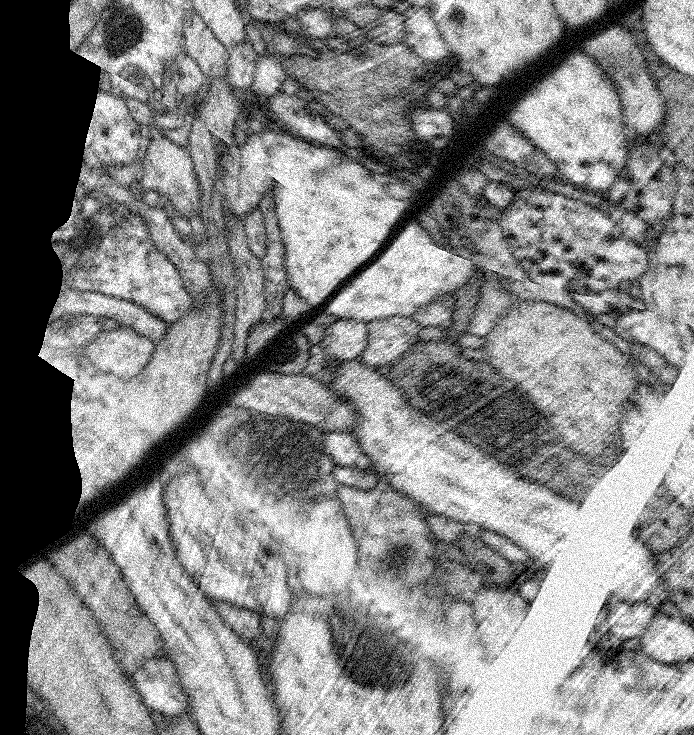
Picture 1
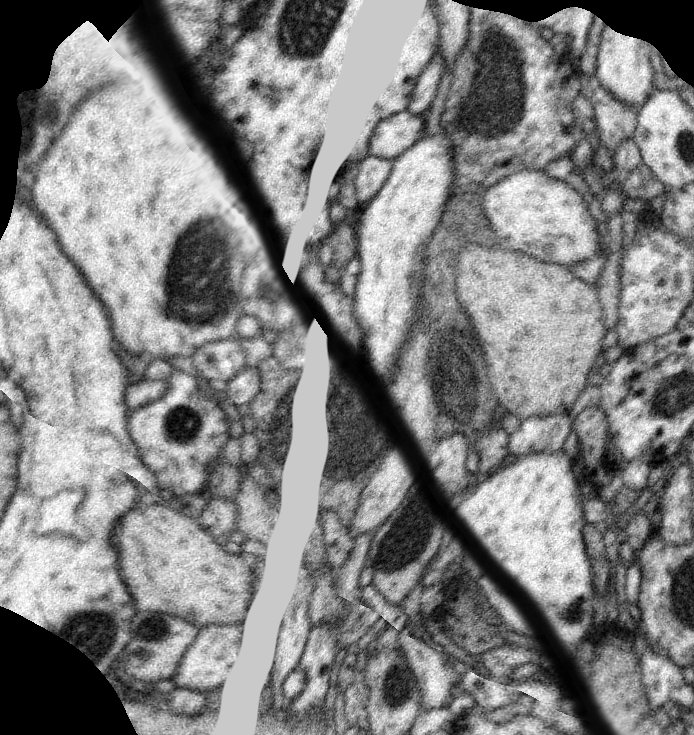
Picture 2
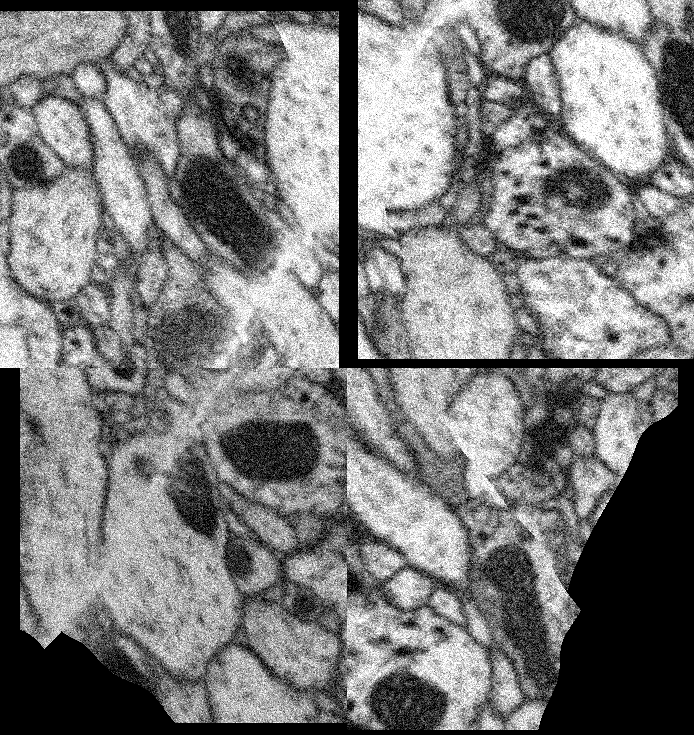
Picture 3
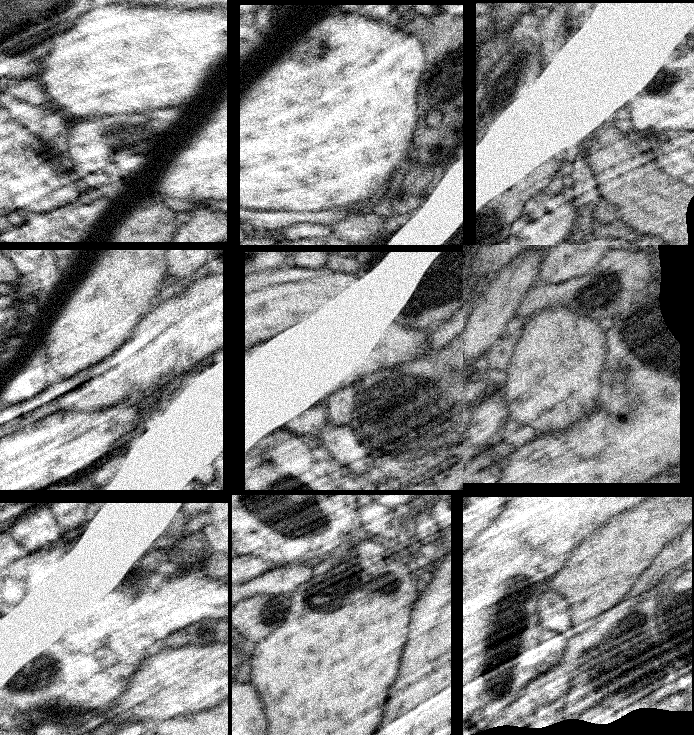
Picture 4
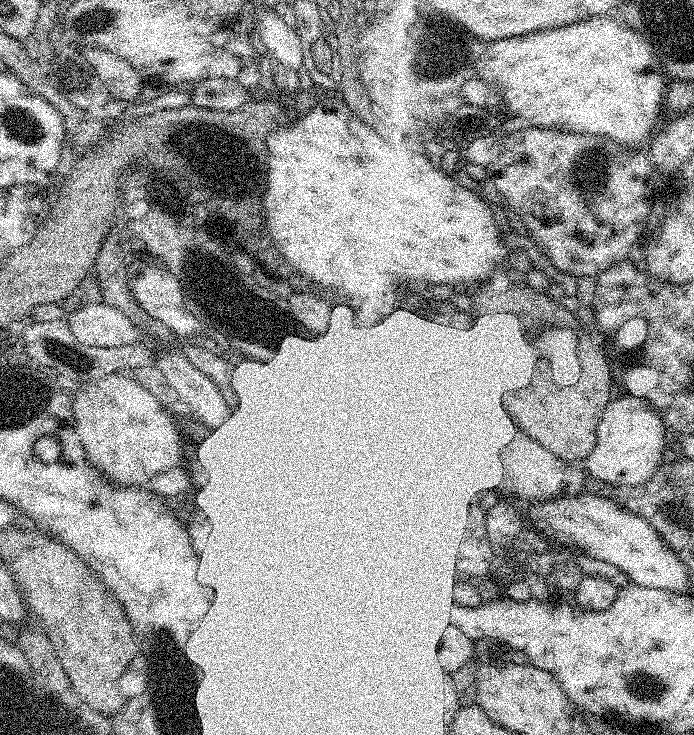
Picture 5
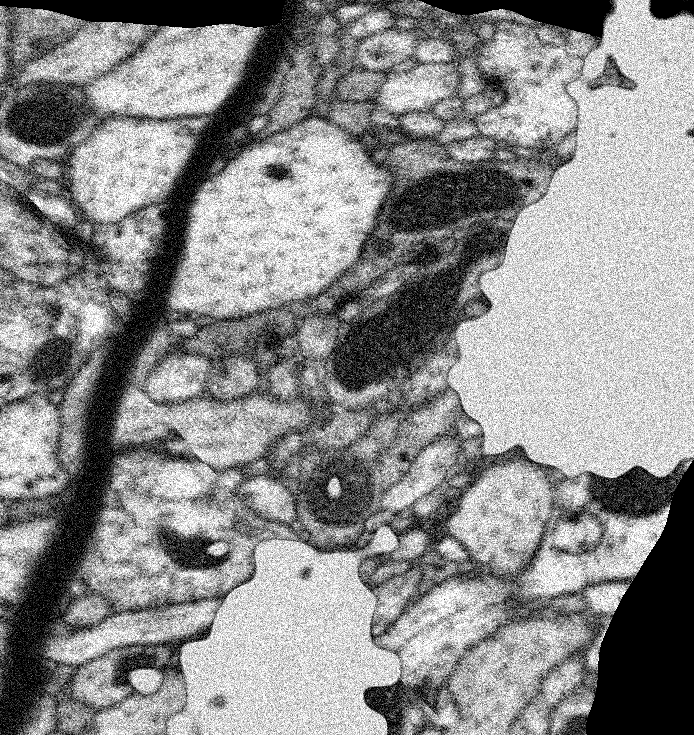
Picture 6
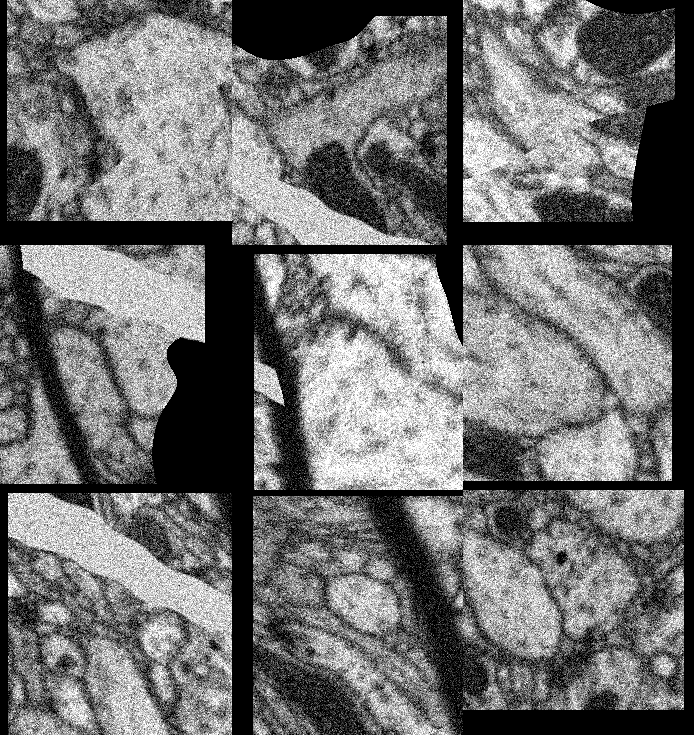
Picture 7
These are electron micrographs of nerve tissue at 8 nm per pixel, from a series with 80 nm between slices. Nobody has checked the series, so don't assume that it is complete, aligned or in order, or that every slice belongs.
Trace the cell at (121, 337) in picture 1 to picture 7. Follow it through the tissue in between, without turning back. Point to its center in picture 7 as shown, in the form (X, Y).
(363, 602)

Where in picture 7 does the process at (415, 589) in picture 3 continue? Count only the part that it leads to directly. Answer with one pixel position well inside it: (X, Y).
(9, 426)

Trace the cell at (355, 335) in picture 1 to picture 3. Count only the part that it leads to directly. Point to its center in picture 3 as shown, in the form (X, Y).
(307, 270)

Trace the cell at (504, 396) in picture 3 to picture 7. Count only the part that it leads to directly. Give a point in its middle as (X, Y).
(592, 463)

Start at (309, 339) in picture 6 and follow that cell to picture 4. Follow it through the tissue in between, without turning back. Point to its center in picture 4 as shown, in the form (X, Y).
(355, 228)

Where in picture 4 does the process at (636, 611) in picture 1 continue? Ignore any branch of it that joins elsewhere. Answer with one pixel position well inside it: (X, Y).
(67, 509)

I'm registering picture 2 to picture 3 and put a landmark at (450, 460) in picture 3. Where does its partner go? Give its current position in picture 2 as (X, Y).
(467, 233)

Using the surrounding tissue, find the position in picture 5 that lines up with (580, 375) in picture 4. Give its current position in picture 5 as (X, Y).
(99, 421)

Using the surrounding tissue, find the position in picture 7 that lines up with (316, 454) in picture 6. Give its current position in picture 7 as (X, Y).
(98, 587)

